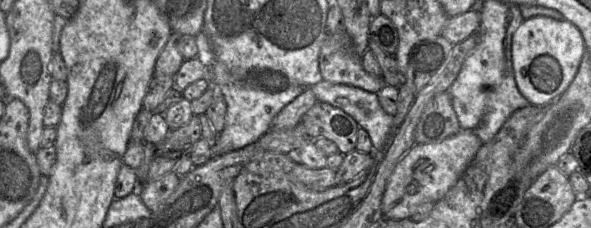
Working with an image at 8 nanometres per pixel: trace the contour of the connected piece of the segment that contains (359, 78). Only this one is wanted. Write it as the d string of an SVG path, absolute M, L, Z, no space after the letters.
M345 32L326 34L319 53L319 70L324 81L347 84L377 93L385 82L362 67L362 55L356 51L352 38Z

